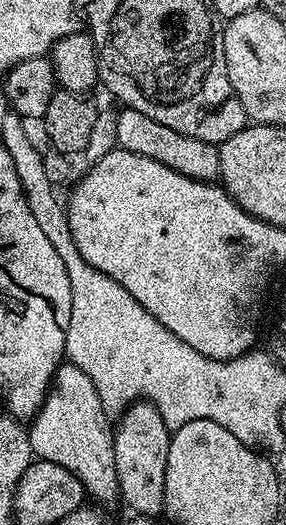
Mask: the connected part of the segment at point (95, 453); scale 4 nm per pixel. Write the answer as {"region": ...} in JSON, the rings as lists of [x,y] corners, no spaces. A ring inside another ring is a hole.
{"region":[[[62,362],[57,367],[49,392],[27,431],[36,459],[55,462],[74,472],[79,482],[83,482],[86,497],[90,501],[101,506],[118,503],[119,482],[113,449],[115,428],[110,413],[105,411],[103,402],[99,402],[99,393],[91,378],[87,378],[79,366]]]}

